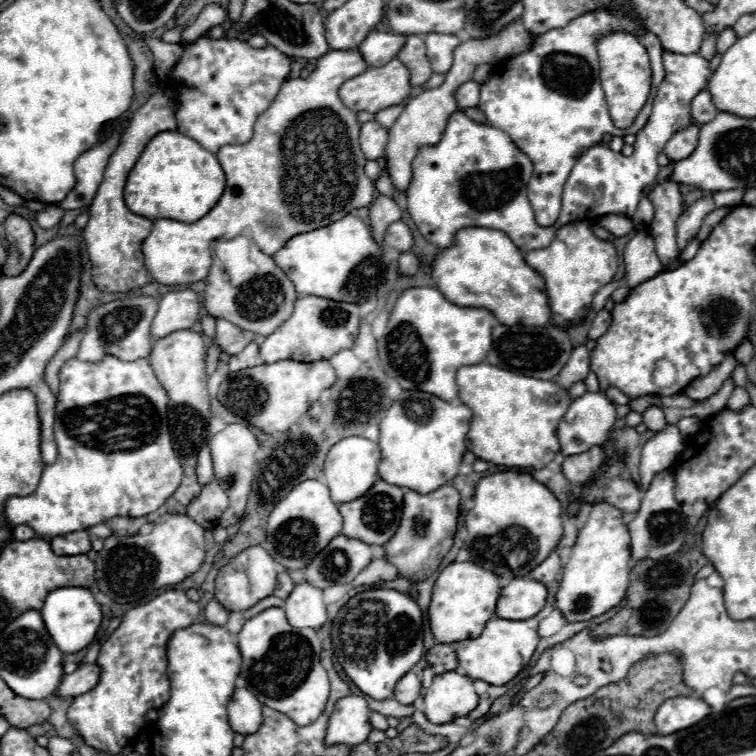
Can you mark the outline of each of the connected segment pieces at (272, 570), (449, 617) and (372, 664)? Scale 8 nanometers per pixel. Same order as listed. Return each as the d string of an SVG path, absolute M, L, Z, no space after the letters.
M256 545L248 547L242 553L238 553L230 563L226 563L216 577L216 599L228 609L228 611L244 611L262 601L264 597L272 595L276 587L276 575L278 575L278 563L270 557L270 553Z
M454 561L444 567L434 583L432 603L428 609L430 629L436 641L454 643L470 637L478 637L484 631L488 619L494 617L496 601L500 597L500 577L492 571L482 569L472 561Z
M366 589L356 593L338 611L332 629L332 645L350 681L374 699L388 699L396 681L406 675L424 655L422 611L418 603L394 589Z

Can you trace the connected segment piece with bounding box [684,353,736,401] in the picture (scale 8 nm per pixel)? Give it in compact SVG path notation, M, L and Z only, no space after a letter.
M730 353L730 355L726 355L726 359L724 359L720 365L716 365L708 375L692 381L692 383L684 389L684 395L690 397L692 401L706 401L706 399L712 397L714 393L718 393L718 389L722 387L722 383L732 375L734 367L736 367L736 359L734 359L734 355Z

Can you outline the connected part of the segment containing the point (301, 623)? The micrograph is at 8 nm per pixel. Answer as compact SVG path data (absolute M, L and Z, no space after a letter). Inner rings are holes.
M300 583L294 587L294 591L284 603L284 611L292 627L318 629L328 619L322 591L310 583Z

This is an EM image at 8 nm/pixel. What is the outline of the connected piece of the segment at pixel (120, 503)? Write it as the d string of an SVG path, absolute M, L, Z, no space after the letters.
M104 355L104 359L100 363L88 363L88 361L80 361L76 357L68 359L62 367L60 367L60 393L58 393L58 403L56 403L56 425L54 425L54 435L56 435L56 443L58 443L58 459L54 465L44 467L40 483L36 487L36 491L28 497L10 497L6 501L6 521L10 527L16 525L30 525L32 529L38 529L38 537L50 541L56 535L64 535L64 533L72 533L72 531L80 531L80 529L88 529L92 525L98 523L106 523L112 517L144 517L154 513L180 485L182 479L182 465L178 461L178 457L174 455L172 443L170 443L170 435L168 435L168 413L166 413L166 405L168 405L168 395L164 391L164 387L160 385L160 381L156 379L150 361L148 359L136 359L136 361L120 361L114 355Z

